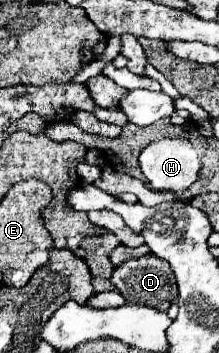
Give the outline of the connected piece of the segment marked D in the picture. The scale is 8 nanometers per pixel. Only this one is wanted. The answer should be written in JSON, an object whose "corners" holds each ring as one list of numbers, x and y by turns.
{"corners":[[155,255,125,261,115,269,111,281,129,303,143,303,167,311,177,301,173,269]]}

